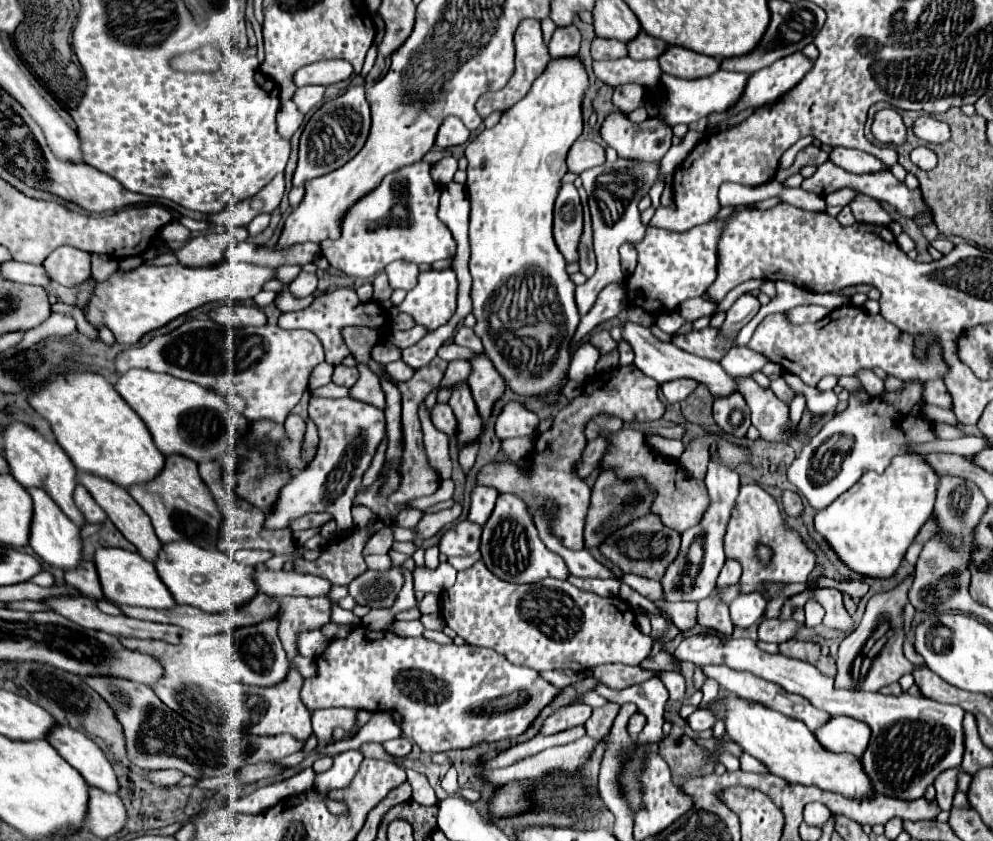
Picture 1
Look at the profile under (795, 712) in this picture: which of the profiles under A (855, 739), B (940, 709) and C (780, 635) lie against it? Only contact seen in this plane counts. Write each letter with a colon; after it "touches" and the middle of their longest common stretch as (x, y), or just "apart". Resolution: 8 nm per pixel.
A: touches (823, 725)
B: touches (771, 682)
C: apart

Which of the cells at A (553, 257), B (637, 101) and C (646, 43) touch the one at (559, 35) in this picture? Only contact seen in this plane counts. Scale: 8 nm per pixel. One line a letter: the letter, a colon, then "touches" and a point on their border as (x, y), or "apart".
A: touches (564, 56)
B: apart
C: apart

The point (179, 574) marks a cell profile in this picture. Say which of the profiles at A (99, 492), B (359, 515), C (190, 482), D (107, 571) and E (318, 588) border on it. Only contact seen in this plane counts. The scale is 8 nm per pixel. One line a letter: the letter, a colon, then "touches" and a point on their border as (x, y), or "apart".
A: touches (158, 554)
B: apart
C: touches (192, 543)
D: touches (164, 584)
E: touches (254, 580)

